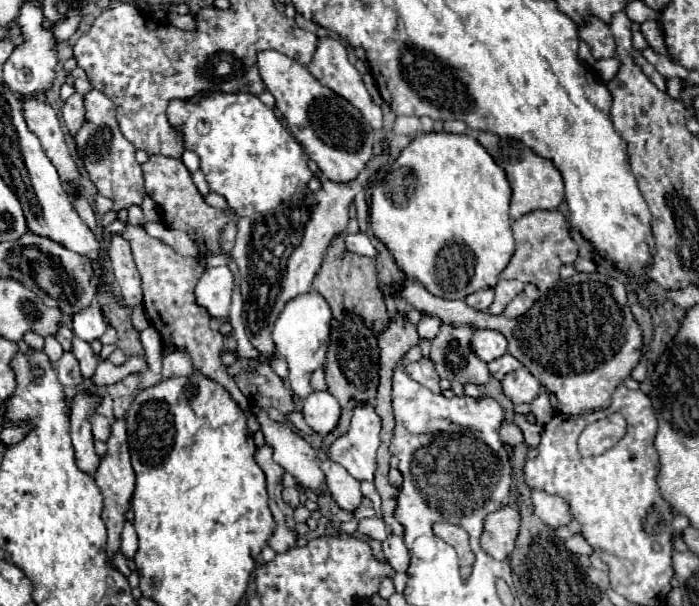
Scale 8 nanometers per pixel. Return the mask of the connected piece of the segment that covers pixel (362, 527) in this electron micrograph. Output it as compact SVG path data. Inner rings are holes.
M365 518L359 522L359 532L373 540L383 542L389 534L387 526L381 518Z

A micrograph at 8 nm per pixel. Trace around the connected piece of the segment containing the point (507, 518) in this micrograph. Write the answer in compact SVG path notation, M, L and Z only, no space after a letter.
M503 506L485 518L485 530L481 536L481 548L495 560L507 560L515 548L519 534L519 512L511 506Z

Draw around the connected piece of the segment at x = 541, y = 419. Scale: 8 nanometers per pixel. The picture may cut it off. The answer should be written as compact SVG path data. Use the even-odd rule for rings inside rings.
M545 390L531 402L531 412L535 414L539 426L545 426L553 418L553 410L551 410L551 404L549 404L549 394Z

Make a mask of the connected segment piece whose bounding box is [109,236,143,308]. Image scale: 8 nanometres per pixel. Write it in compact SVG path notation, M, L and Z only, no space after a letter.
M115 236L109 248L111 268L115 274L117 284L121 286L121 294L127 308L139 306L143 302L141 294L141 278L135 268L135 262L131 258L131 248L127 246L127 240L123 236Z

